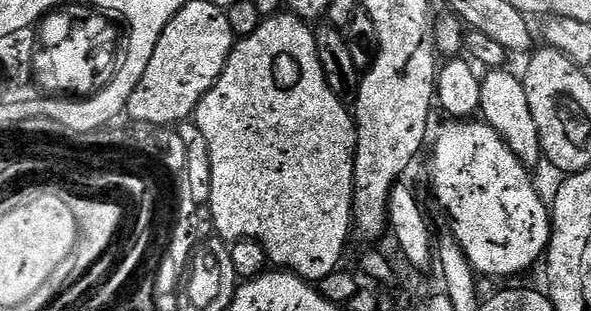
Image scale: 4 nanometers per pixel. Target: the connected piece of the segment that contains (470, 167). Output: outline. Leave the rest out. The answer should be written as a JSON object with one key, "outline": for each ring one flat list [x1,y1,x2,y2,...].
{"outline":[[477,118,468,120,450,119,449,124,445,124,437,132,437,141,433,144,433,153,429,156,429,184,433,187,433,196,437,199,437,204,449,215,449,220,453,223,452,239,462,248,463,254,469,259,470,266,477,274,485,276,517,276,520,272,525,272,533,263,540,261,545,255,545,250,549,246,549,235,553,229,551,223,551,208,543,197,537,193,537,188,533,185,533,180,529,177,530,169,522,160,511,151,507,142,487,123]]}

